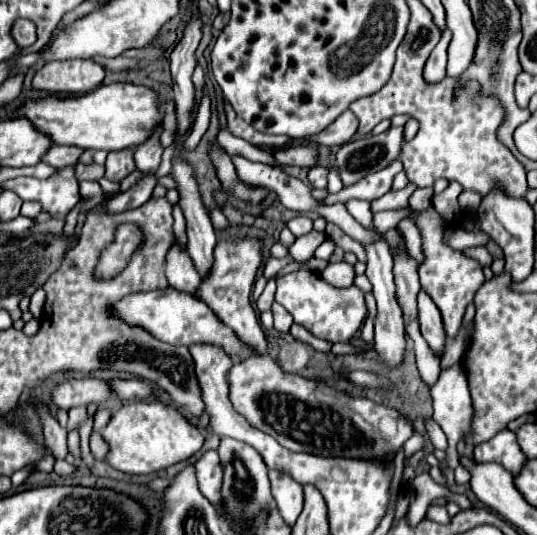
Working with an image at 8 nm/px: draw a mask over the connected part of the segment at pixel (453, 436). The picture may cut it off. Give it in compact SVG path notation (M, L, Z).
M451 365L447 369L441 371L437 383L431 387L431 399L433 399L433 419L441 425L441 429L445 431L447 435L447 459L445 463L441 463L432 452L425 453L423 450L418 451L412 455L408 460L408 464L417 467L421 460L429 461L431 467L447 467L447 469L453 469L457 467L459 463L453 463L453 453L455 453L455 445L459 441L463 441L463 437L469 433L469 421L473 419L473 407L471 407L471 395L469 395L469 385L467 385L467 379L465 379L465 373L461 369L461 365Z

